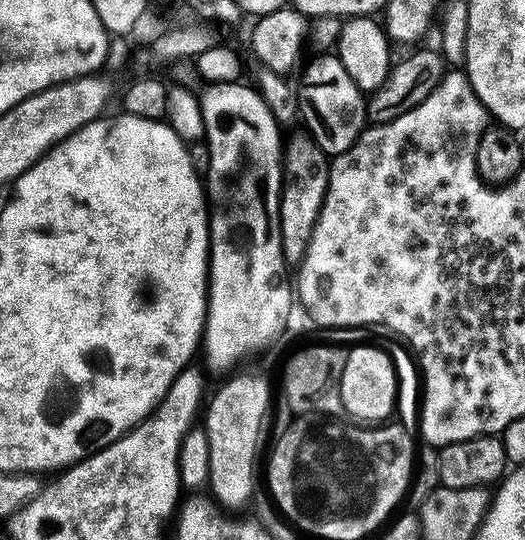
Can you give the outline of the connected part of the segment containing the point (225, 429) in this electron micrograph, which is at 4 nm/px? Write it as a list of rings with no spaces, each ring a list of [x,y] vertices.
[[[236,372],[214,394],[213,401],[211,396],[203,412],[203,427],[211,450],[207,484],[210,489],[213,487],[214,498],[225,508],[241,508],[249,499],[254,499],[253,463],[257,460],[257,439],[261,436],[261,423],[269,408],[268,378],[261,372]]]

